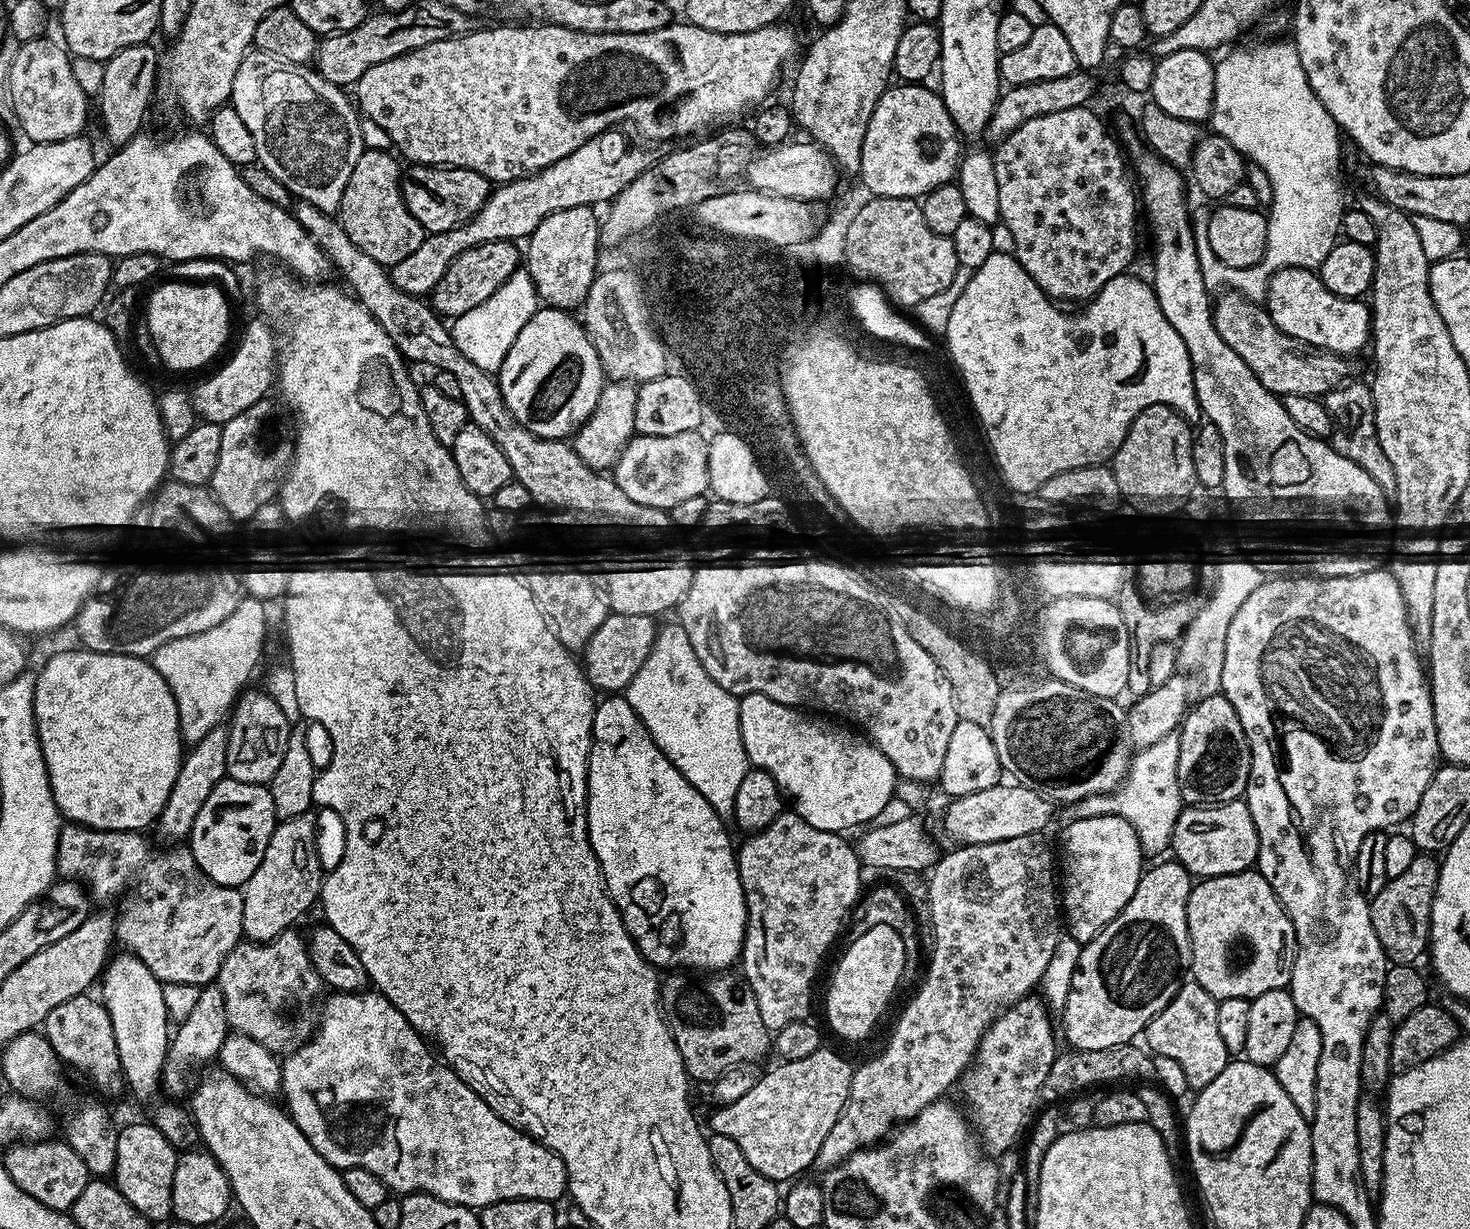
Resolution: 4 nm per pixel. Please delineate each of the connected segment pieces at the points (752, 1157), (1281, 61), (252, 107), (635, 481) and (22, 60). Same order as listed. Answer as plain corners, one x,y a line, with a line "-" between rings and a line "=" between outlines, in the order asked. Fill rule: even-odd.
828,1046
820,1047
810,1054
810,1058
786,1060
777,1065
769,1072
767,1069
758,1083
748,1093
742,1094
742,1098
738,1098
738,1102
719,1105
712,1116
711,1131
718,1136
734,1138
758,1174
777,1182
792,1182
807,1173
804,1171
808,1167
811,1169
815,1165
818,1150
822,1150
822,1142
826,1142
826,1134
830,1134
834,1122
838,1122
838,1114
846,1106
854,1068
838,1053
831,1052
=
1272,40
1269,44
1256,44
1253,48
1240,48
1237,52
1232,52
1229,56
1224,56
1221,60
1215,61
1216,73
1214,74
1214,104
1212,106
1212,114
1210,117
1211,131
1215,135
1226,138
1226,142
1230,142
1230,146
1234,146
1244,155
1251,163
1262,166
1262,170
1266,170
1266,178
1270,178
1270,186
1272,187
1272,203
1267,205
1266,215
1268,217
1268,233
1266,234
1266,250
1262,254
1262,258
1254,266
1249,268
1228,268
1214,254
1214,250
1210,250
1210,238
1207,231
1194,231
1194,246
1198,250
1198,266
1202,270
1202,278
1206,282
1206,286
1210,290
1228,289
1234,292
1240,292
1248,300
1257,302
1263,301
1268,294
1268,282
1272,279
1278,270
1283,268
1310,268
1319,269
1322,262
1326,262
1326,254
1330,254
1330,250
1338,243
1338,237
1342,232
1342,217
1346,211
1346,205
1340,201
1340,180
1336,175
1340,172
1340,139
1342,133
1336,127
1334,118
1330,118
1330,114
1326,110
1326,106
1322,106
1322,102
1318,102
1318,98
1314,94
1314,90
1310,86
1310,82
1306,78
1306,70
1302,70
1300,59
1298,58
1298,50
1295,43
1284,40
=
252,50
242,58
242,66
238,66
238,72
234,74
230,101
250,130
259,164
270,170
270,174
274,174
274,178
278,178
278,182
282,182
296,200
310,202
310,206
329,214
339,213
340,199
350,178
350,170
354,170
354,162
358,162
366,150
360,133
361,117
353,101
344,97
344,92
341,85
331,84
326,82
326,78
314,75
311,67
291,64
269,52
=
699,431
687,432
686,434
666,434
666,438
654,438
653,436
633,435
623,450
620,452
620,457
616,459
614,465
614,479
616,485
622,490
622,494
634,498
634,502
638,502
642,506
650,506
651,508
663,508
670,510
674,506
678,506
678,502
683,502
689,498
698,498
705,495
709,491
708,487
708,440
705,437
700,437
=
51,38
21,44
10,70
14,114
33,144
49,144
81,135
88,120
90,96
83,92
74,78
71,69
73,57
67,47
57,44

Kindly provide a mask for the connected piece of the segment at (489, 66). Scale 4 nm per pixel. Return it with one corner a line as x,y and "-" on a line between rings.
673,22
667,24
662,30
654,30
646,34
590,34
562,28
557,24
541,23
535,26
516,27
520,28
492,28
489,32
473,30
463,36
452,36
442,42
430,42
418,50
395,56
386,62
378,62
376,66
370,66
354,86
354,92
356,92
354,100
359,111
380,126
389,136
391,147
401,157
404,155
412,164
465,168
482,174
490,182
507,182
542,171
552,163
566,158
574,150
578,150
578,146
582,146
590,138
620,126
616,124
622,123
623,120
629,120
648,140
676,140
679,136
700,132
711,124
724,126
729,122
739,121
736,119
743,112
751,113
767,101
764,99
775,90
784,63
796,52
796,32
792,28
787,28
784,22
768,24
765,28
742,34
722,34
714,30
702,30
702,26
694,26
687,22
681,22
681,24

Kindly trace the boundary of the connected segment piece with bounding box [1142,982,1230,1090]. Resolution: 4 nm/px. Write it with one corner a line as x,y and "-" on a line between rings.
1185,982
1176,991
1176,997
1144,1029
1142,1036
1147,1047
1156,1056
1174,1058
1186,1074
1189,1089
1199,1090
1210,1086
1218,1074
1228,1065
1230,1054
1218,1035
1218,1001
1206,989
1195,982

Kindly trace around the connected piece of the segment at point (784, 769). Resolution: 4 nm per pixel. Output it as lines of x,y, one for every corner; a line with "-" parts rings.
751,692
739,697
739,701
742,746
748,755
749,765
770,773
774,782
778,782
791,811
806,818
810,826
818,826
818,830
841,834
847,833
847,828
859,829
875,821
886,806
886,802
894,798
898,777
890,758
886,758
882,750
878,750
875,744
861,738
855,731
839,732
834,725
827,724
832,723
827,719
811,720
808,717
811,715
805,714
801,709
791,708
782,702
774,702
766,698
766,694

